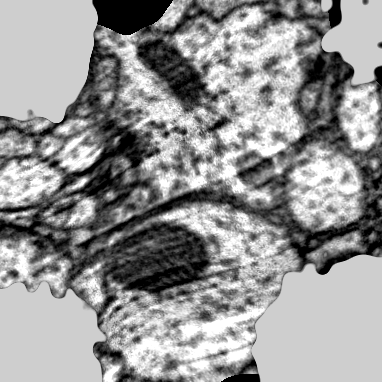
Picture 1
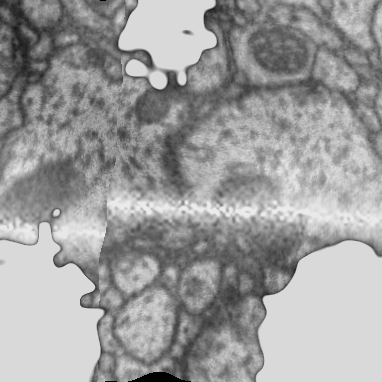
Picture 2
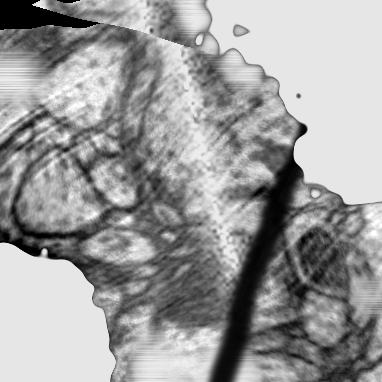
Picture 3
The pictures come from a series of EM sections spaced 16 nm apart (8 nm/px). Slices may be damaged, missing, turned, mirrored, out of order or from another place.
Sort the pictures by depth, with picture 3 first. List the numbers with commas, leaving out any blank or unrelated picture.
3, 2, 1

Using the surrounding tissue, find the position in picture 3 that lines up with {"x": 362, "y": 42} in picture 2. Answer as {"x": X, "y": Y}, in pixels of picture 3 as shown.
{"x": 373, "y": 349}

